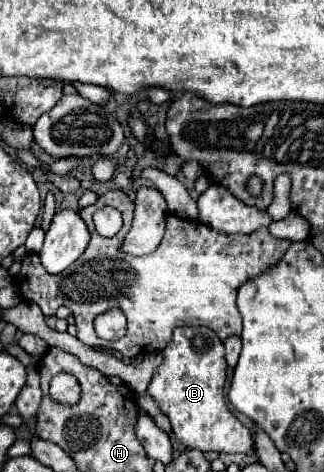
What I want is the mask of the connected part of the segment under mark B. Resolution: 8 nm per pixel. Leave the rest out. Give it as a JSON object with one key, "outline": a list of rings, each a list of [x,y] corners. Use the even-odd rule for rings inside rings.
{"outline":[[[179,326],[173,330],[173,338],[161,356],[163,362],[155,368],[147,392],[169,418],[177,440],[187,448],[203,452],[215,450],[223,454],[237,454],[253,450],[253,436],[249,428],[231,414],[225,402],[227,362],[223,342],[217,334],[205,326]]]}

